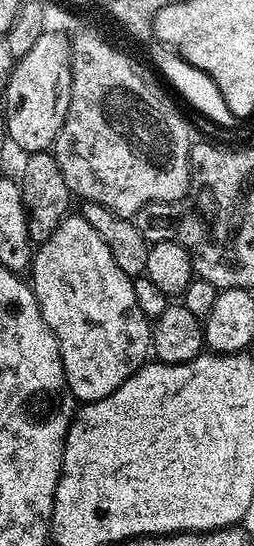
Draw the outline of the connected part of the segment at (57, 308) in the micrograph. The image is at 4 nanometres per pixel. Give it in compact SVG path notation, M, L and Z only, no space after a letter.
M67 214L52 237L37 244L32 264L33 275L34 296L44 321L58 338L66 384L70 386L75 400L79 404L100 401L120 389L120 385L136 374L151 354L152 323L136 301L134 279L126 275L120 265L116 265L116 257L112 257L104 237L100 237L100 233L96 233L96 229L92 229L81 214Z

